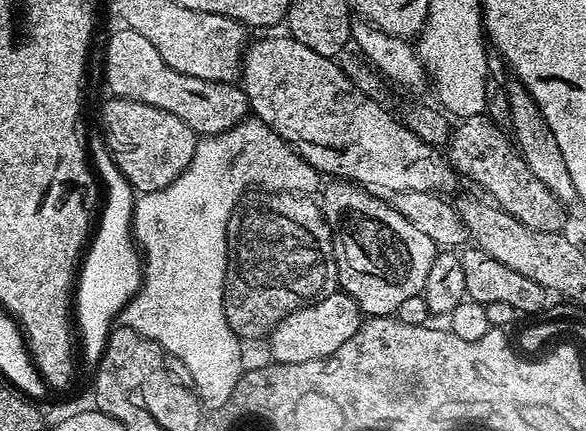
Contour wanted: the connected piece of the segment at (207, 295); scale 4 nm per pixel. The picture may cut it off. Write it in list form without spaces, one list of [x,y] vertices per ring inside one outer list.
[[[241,119],[219,133],[204,135],[196,142],[196,150],[188,166],[164,189],[141,193],[135,198],[132,231],[142,250],[143,284],[126,303],[118,318],[120,325],[138,331],[146,339],[158,343],[165,354],[182,359],[192,376],[190,385],[201,406],[214,411],[234,395],[240,376],[246,372],[240,341],[235,329],[226,323],[224,280],[228,270],[228,223],[241,204],[244,189],[261,185],[264,191],[311,194],[312,164],[305,161],[275,129],[263,119]]]

